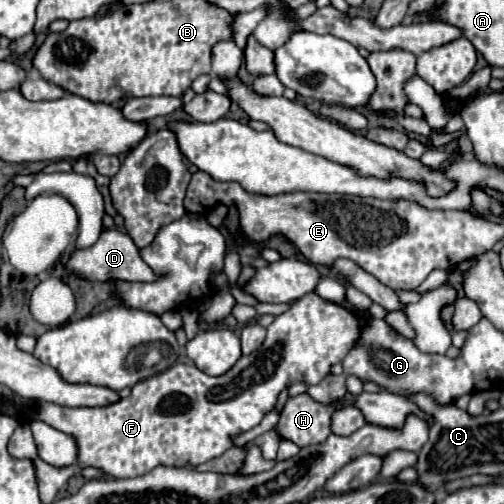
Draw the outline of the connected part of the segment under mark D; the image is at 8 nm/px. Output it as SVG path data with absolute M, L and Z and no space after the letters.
M105 229L99 237L99 241L95 245L91 245L89 249L79 249L71 253L69 259L69 267L91 281L109 281L109 279L119 279L119 281L127 281L127 283L149 283L149 281L157 281L161 279L141 257L141 249L133 243L133 239L117 229Z

